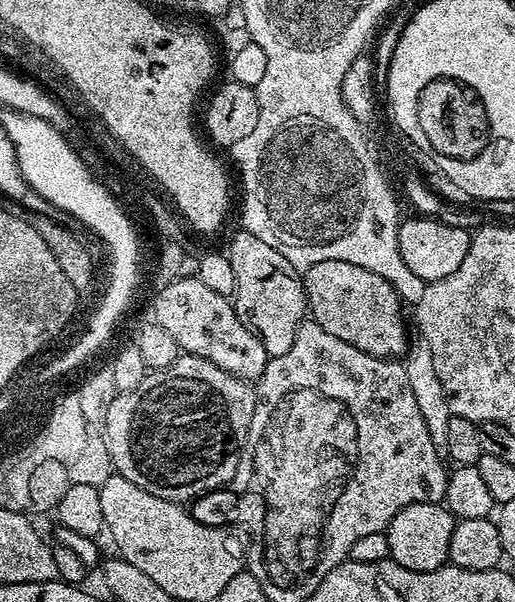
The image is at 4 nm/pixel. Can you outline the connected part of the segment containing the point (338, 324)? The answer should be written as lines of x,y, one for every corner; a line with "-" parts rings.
324,259
324,263
305,269
302,285
306,288
309,316
324,327
328,335
336,335
336,339
344,339
344,343
352,343
352,347
360,347
360,351
368,351
368,355
398,359
406,353
406,321
402,318
404,302
383,277
376,275
376,271
368,271
368,267
356,263
344,263
344,259

